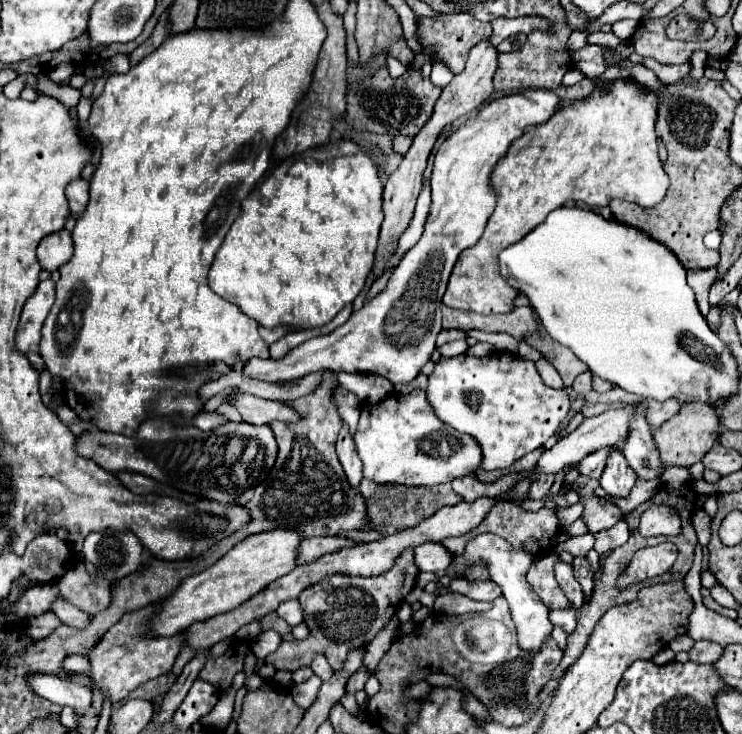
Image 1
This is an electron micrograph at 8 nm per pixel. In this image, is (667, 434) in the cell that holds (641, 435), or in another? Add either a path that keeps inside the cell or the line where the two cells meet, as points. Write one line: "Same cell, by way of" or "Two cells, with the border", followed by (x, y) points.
Two cells, with the border (653, 430), (654, 443), (656, 444), (657, 452), (659, 453), (662, 469)

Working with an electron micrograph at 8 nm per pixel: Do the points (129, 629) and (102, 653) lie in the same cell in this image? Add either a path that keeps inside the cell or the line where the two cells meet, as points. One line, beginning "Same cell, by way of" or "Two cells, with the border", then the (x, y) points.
Same cell, by way of (114, 642)

